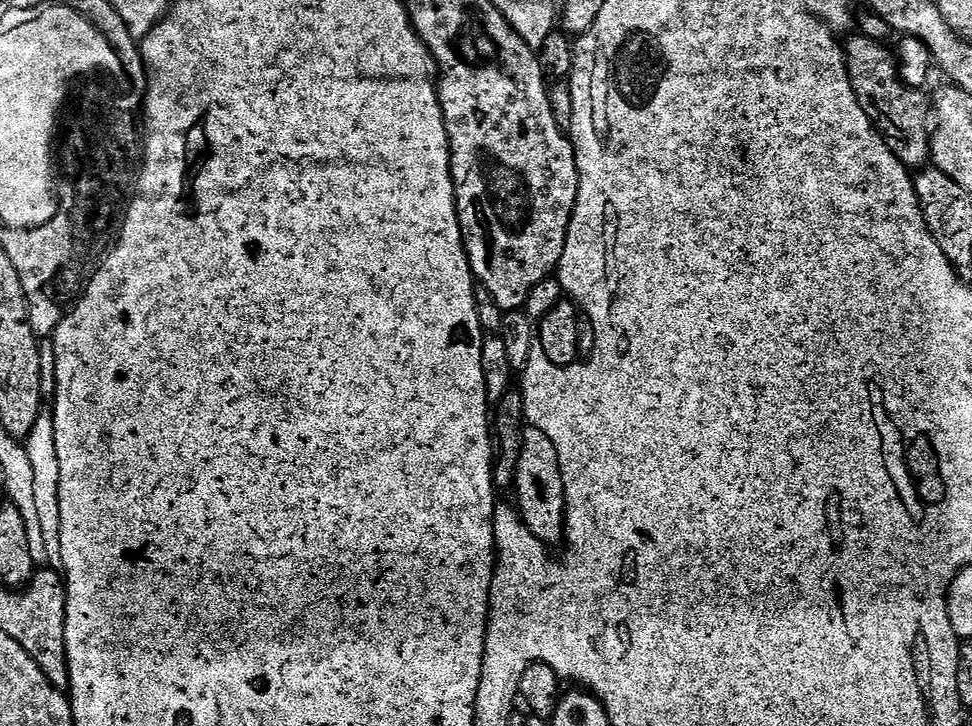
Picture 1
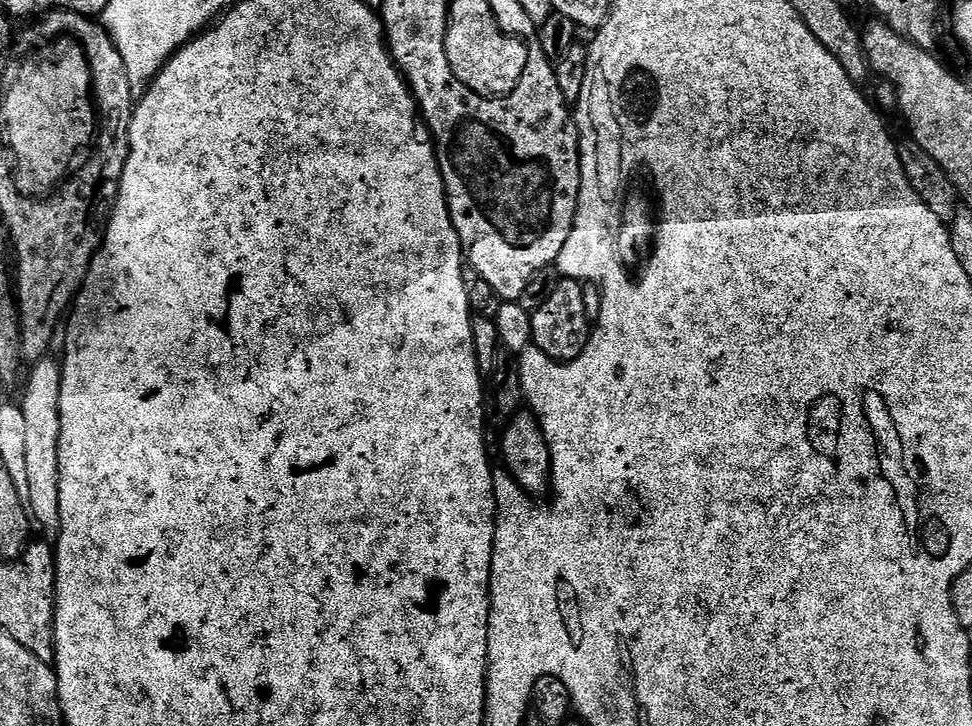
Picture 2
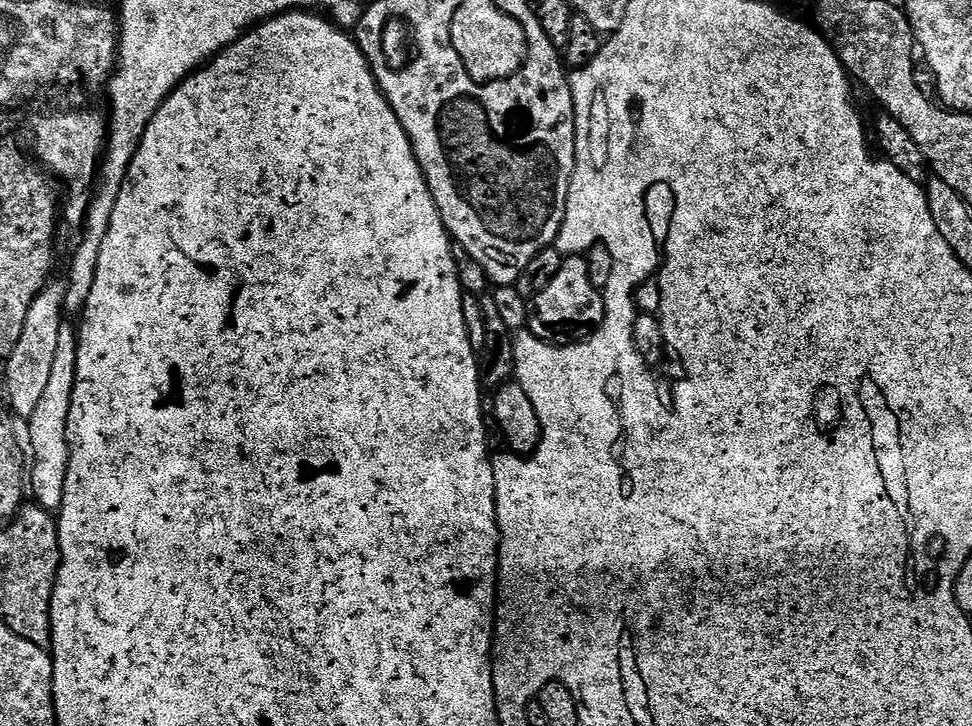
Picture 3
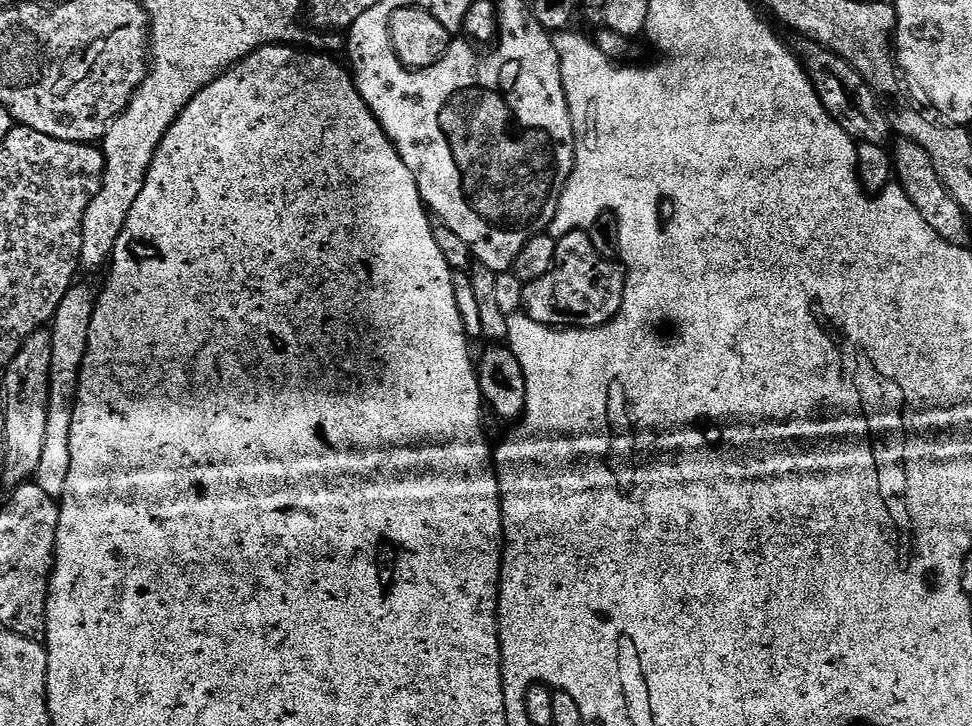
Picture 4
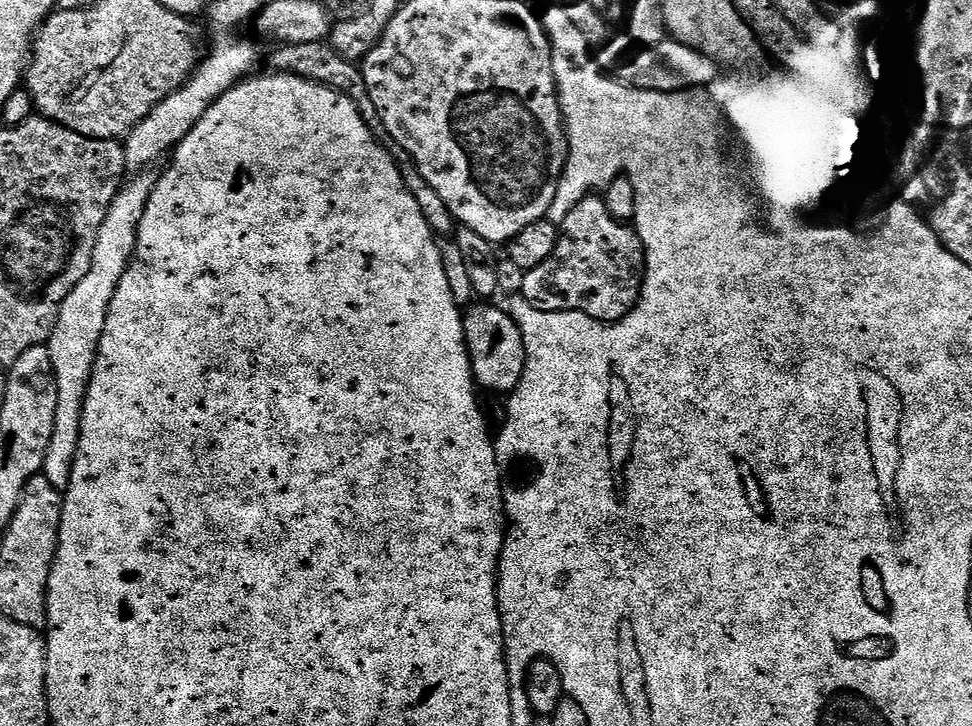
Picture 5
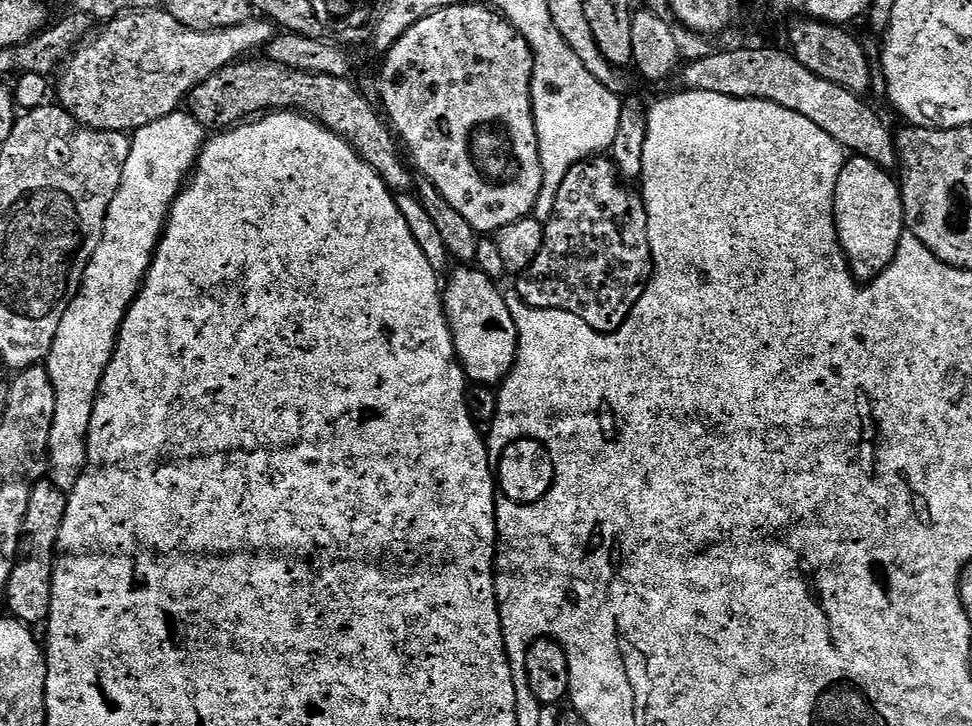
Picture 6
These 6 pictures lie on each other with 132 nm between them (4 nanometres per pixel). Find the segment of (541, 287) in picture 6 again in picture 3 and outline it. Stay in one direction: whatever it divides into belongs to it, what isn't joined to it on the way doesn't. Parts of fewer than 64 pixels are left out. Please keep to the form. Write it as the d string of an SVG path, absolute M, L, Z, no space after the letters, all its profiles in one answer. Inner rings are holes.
M572 254L562 262L562 270L554 274L544 292L530 300L527 331L547 344L578 344L600 329L605 311L604 293L591 282L587 259Z

